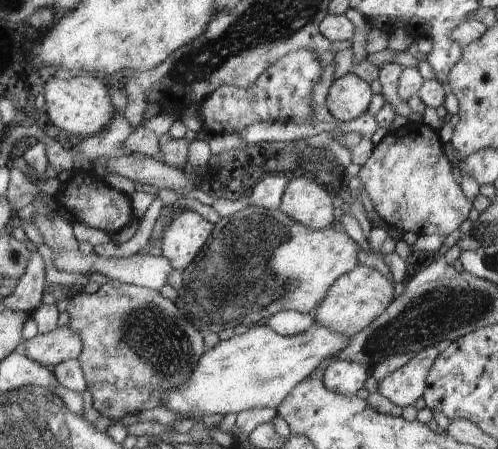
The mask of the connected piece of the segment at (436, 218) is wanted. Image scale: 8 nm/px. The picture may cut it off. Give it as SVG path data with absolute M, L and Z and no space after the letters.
M406 123L389 130L384 138L373 148L372 155L358 172L365 194L372 200L376 214L388 227L400 233L414 232L418 235L442 234L448 236L458 230L460 224L468 218L472 202L460 190L458 180L452 174L452 163L444 156L442 142L438 132L430 125Z

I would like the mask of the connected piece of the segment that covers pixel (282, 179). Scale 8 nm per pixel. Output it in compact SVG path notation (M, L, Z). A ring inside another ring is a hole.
M284 174L264 175L249 196L249 206L262 207L269 211L278 209L289 181Z

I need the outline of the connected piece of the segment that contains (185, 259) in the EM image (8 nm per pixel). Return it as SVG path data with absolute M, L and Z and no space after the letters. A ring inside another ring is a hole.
M182 211L172 220L171 224L163 230L161 255L170 261L174 269L183 271L201 252L214 228L214 224L202 218L202 216L195 211Z

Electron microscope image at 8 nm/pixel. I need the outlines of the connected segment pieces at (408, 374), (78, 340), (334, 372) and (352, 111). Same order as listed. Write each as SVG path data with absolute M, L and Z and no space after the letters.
M446 339L440 344L417 352L403 367L381 378L377 392L400 408L414 405L414 402L423 396L431 366L442 352L442 348L446 348L448 344L450 342Z
M63 325L49 333L24 340L19 351L33 361L53 368L60 363L77 359L83 352L83 339L79 331L75 331L70 325Z
M340 359L331 361L322 374L328 390L350 396L356 395L368 378L364 365Z
M350 72L332 83L327 94L327 107L334 119L344 122L364 114L370 100L372 90L368 81Z

